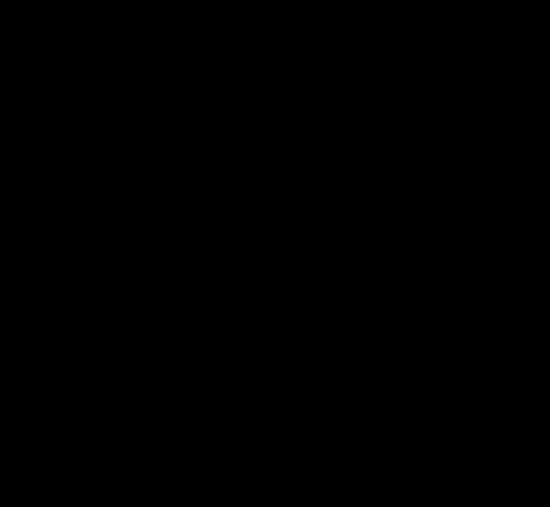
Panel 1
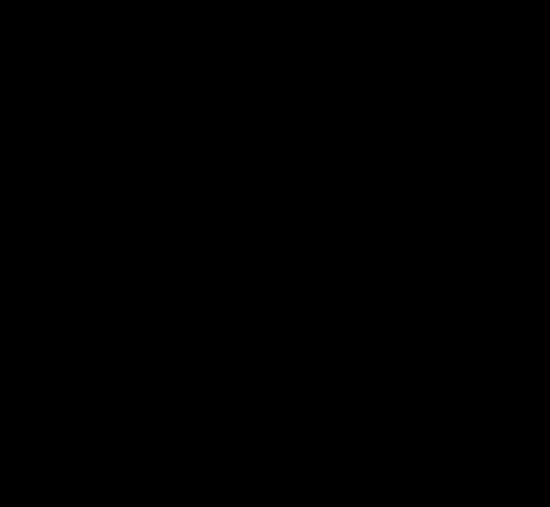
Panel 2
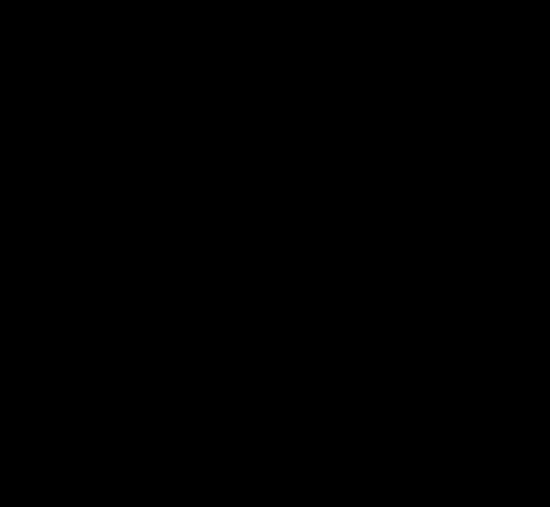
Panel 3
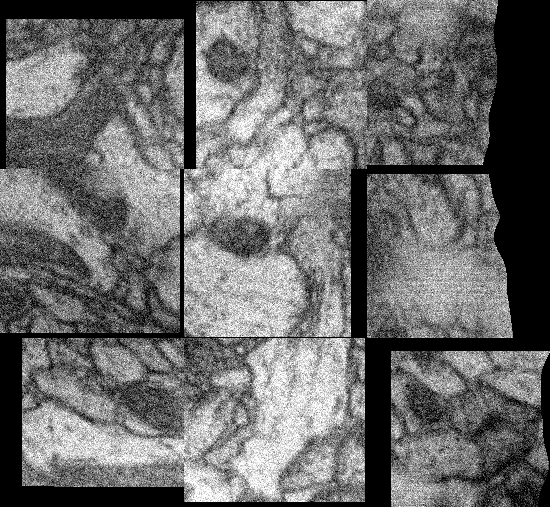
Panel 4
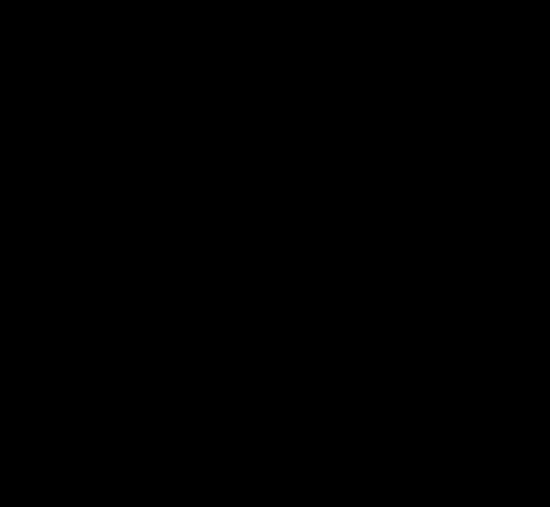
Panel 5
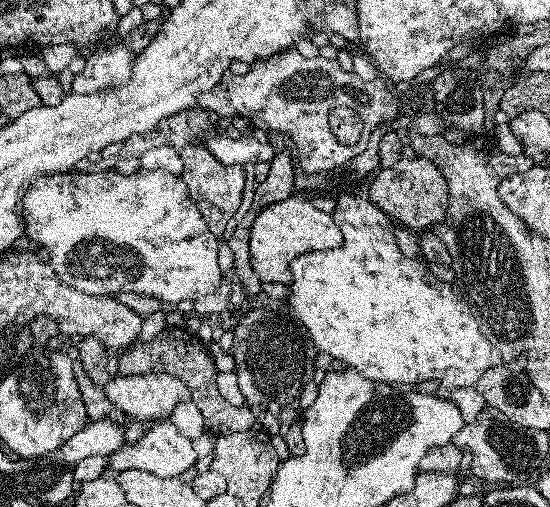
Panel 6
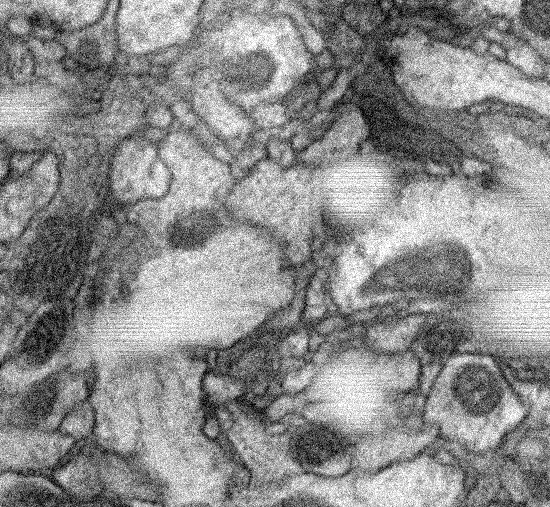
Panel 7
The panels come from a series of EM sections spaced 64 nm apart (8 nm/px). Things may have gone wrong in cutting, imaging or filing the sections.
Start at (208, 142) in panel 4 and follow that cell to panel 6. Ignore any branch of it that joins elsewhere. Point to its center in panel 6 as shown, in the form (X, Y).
(261, 169)

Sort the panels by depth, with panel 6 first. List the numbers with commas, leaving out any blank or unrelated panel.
6, 7, 4

